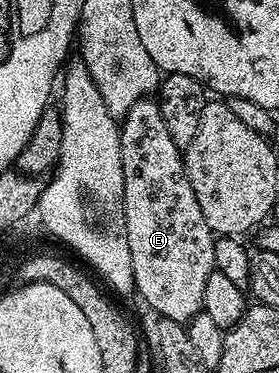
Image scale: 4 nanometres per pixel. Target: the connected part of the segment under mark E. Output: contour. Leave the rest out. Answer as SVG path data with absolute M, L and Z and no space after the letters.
M149 97L134 103L122 119L120 128L121 167L124 169L124 236L132 257L135 290L156 311L155 314L187 324L201 312L205 284L208 283L208 276L215 272L216 235L208 227L208 221L192 191L183 152L173 142L163 116L160 115L157 100Z

